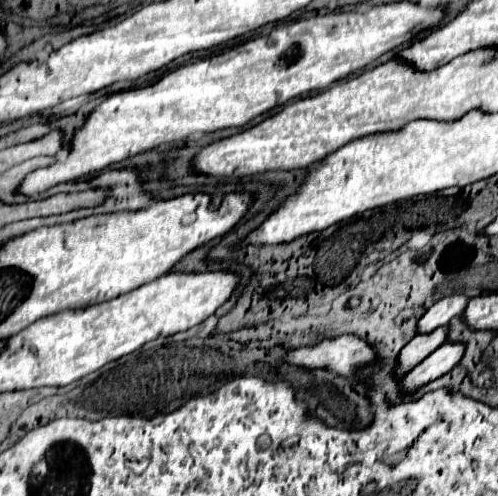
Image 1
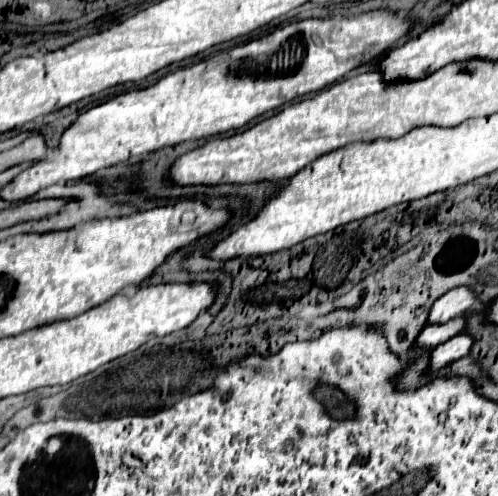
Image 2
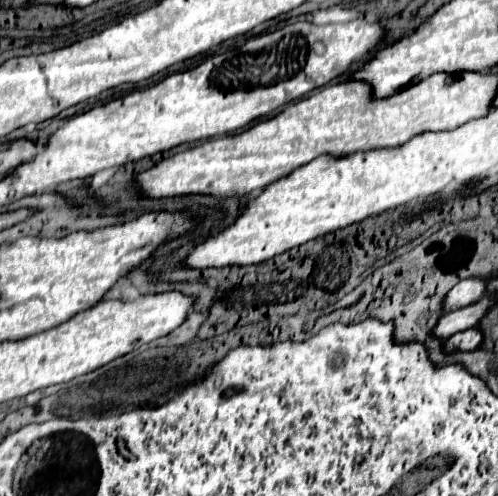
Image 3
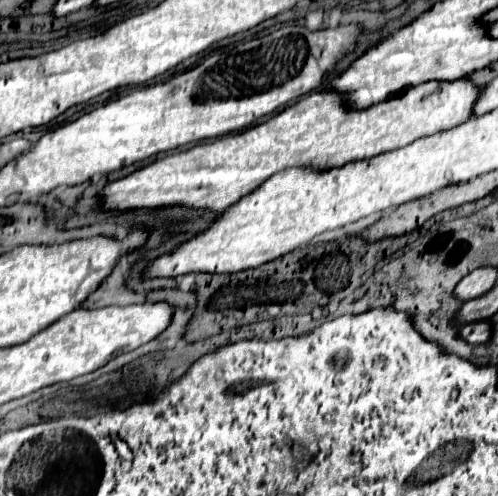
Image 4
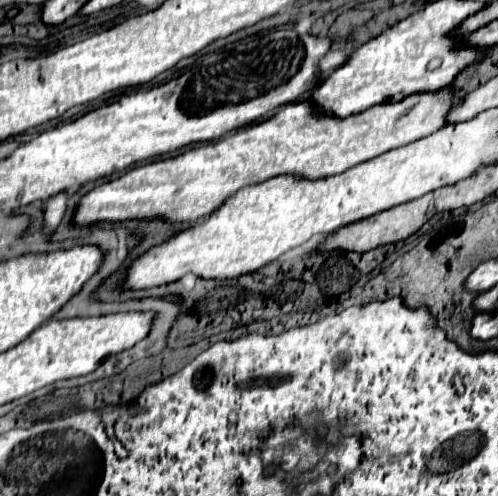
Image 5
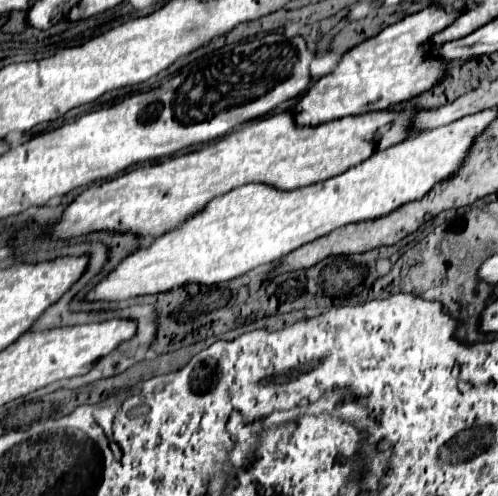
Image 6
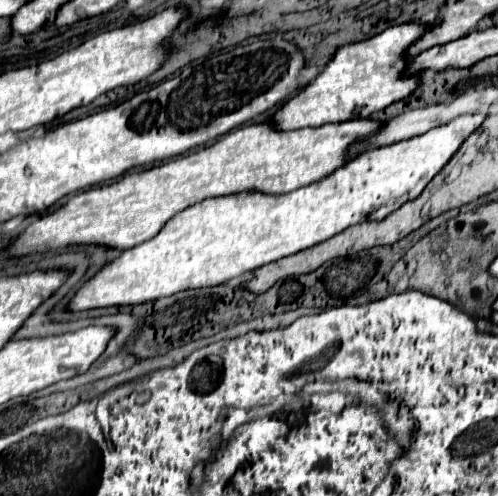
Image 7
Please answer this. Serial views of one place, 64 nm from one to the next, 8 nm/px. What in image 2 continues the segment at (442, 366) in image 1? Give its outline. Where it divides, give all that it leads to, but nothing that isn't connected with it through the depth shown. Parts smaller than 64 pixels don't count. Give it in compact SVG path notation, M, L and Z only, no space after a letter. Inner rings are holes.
M464 332L464 334L458 334L458 336L446 340L444 344L436 346L432 350L432 366L430 366L430 370L436 372L442 366L466 356L470 352L470 348L472 348L472 342L474 342L474 338Z

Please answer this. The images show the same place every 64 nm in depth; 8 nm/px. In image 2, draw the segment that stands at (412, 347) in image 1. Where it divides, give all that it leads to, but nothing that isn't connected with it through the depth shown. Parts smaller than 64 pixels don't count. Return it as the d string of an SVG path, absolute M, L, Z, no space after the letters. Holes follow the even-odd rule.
M466 314L456 316L454 320L448 320L448 322L444 322L444 324L428 324L428 326L420 332L416 344L418 344L418 348L422 348L422 346L436 348L438 344L446 342L448 338L452 338L452 336L464 332L464 328L466 328Z

